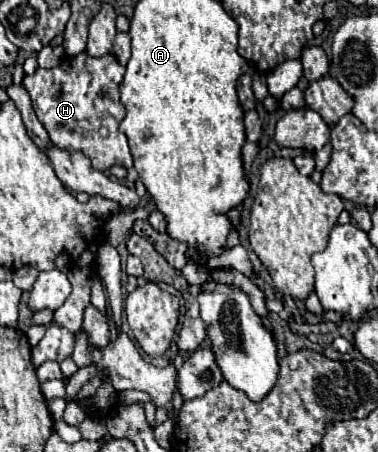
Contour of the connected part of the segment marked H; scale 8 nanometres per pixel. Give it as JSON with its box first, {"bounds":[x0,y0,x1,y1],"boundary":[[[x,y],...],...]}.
{"bounds":[22,52,132,172],"boundary":[[[82,52],[74,58],[64,58],[56,68],[38,68],[32,78],[24,76],[22,84],[28,90],[32,108],[50,134],[54,146],[62,146],[62,150],[70,150],[70,154],[86,154],[92,166],[104,172],[116,164],[132,168],[128,138],[118,128],[126,114],[120,104],[120,84],[124,72],[126,68],[112,54],[94,58]]]}

